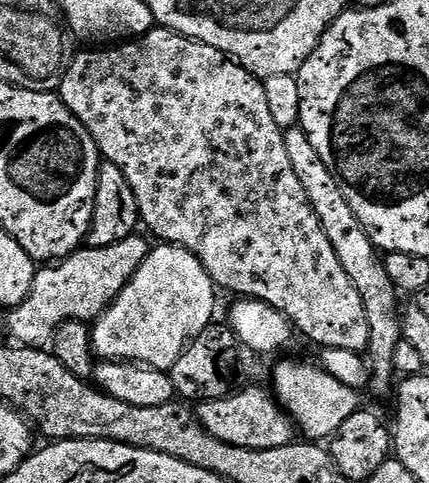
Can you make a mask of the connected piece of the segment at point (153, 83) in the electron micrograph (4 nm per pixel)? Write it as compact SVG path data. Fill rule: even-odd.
M152 28L142 38L127 40L110 48L95 49L99 50L91 50L88 54L76 53L70 59L57 93L69 108L69 112L73 112L77 120L81 120L89 136L93 136L100 155L106 161L117 164L121 172L125 172L125 180L129 180L129 188L133 188L133 196L137 196L140 223L144 227L147 225L159 237L160 243L184 246L186 250L193 252L193 256L201 260L201 264L209 272L209 276L220 291L228 290L231 294L239 294L235 296L269 304L274 310L284 314L288 323L298 333L300 330L309 341L316 342L319 348L366 351L365 304L361 304L361 296L357 288L353 288L353 280L349 280L345 268L341 268L341 260L337 260L337 252L333 252L333 244L329 244L329 236L325 236L325 228L321 228L321 220L317 220L305 196L305 188L301 188L301 180L297 180L297 172L293 172L293 163L285 152L284 127L279 126L274 112L271 111L271 98L263 87L266 85L235 59L228 58L209 44L187 38L176 30Z

